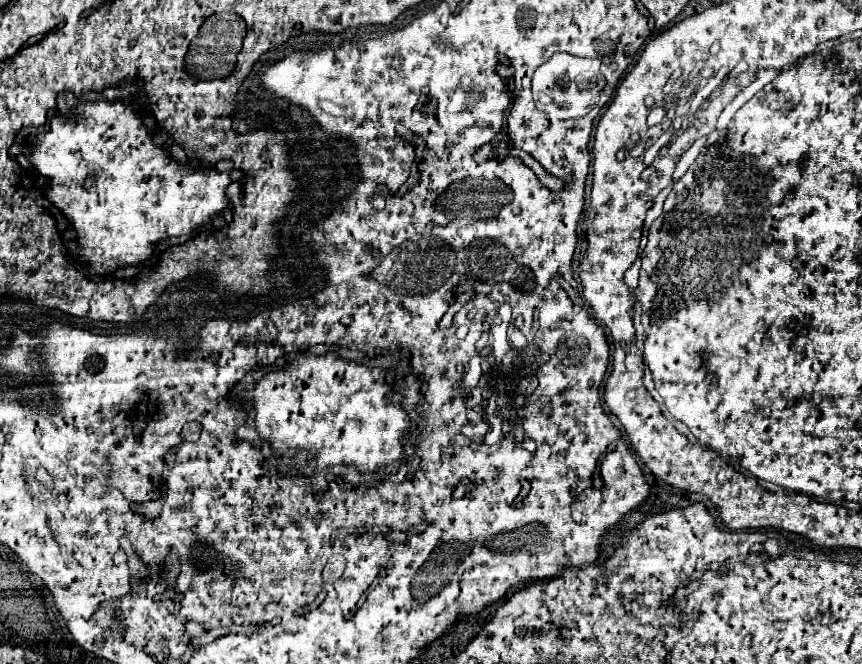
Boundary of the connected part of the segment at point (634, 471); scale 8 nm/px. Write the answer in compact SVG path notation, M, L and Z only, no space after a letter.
M620 440L612 452L606 454L600 466L602 478L604 478L604 488L602 496L604 498L616 498L616 502L624 502L626 498L634 500L636 506L638 502L646 502L650 496L650 486L644 480L644 474L628 450L628 446Z

